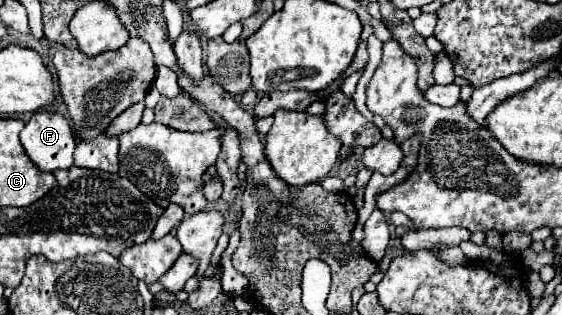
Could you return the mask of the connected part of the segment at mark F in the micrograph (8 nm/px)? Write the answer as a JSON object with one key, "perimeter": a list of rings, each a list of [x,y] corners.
{"perimeter":[[[36,112],[32,114],[32,118],[28,120],[28,124],[24,126],[24,130],[20,132],[20,142],[28,154],[28,158],[34,162],[34,166],[42,172],[54,172],[58,168],[68,170],[74,166],[74,148],[76,148],[76,140],[70,128],[70,122],[58,114],[58,112]]]}

